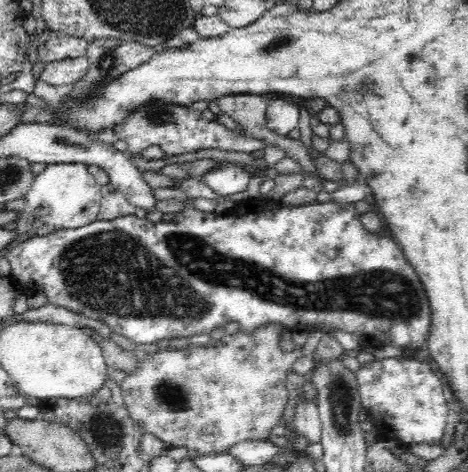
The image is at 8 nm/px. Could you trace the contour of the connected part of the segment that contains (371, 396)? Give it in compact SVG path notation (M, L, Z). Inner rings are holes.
M410 355L383 359L375 358L368 364L361 364L361 367L354 374L358 380L360 404L371 416L375 417L377 425L381 423L381 425L387 426L405 447L441 444L444 436L443 430L446 426L446 411L443 411L443 405L446 405L446 403L443 388L441 388L441 379L430 369L429 364L418 361Z

